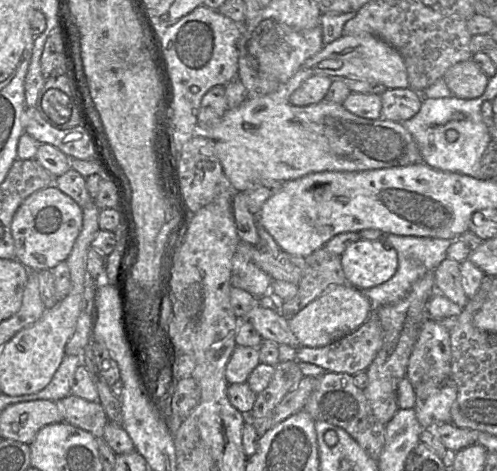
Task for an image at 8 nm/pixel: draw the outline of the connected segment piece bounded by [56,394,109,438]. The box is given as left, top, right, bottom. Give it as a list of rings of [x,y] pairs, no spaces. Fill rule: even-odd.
[[[73,394],[56,401],[64,416],[64,421],[90,432],[96,438],[103,437],[107,415],[98,401],[87,401]]]

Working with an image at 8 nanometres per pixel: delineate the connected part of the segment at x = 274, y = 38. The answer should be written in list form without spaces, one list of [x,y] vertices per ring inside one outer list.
[[[273,19],[263,20],[252,32],[248,42],[248,50],[257,59],[260,70],[278,79],[281,84],[287,82],[299,67],[323,46],[322,28],[319,24],[311,29],[301,30]]]

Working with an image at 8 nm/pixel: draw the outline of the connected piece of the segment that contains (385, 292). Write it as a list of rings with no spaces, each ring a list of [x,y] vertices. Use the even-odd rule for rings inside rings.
[[[390,234],[386,235],[383,241],[395,249],[398,266],[395,274],[388,281],[369,289],[360,289],[371,303],[372,314],[381,306],[394,304],[404,299],[417,280],[427,272],[433,271],[446,259],[447,249],[454,240]]]

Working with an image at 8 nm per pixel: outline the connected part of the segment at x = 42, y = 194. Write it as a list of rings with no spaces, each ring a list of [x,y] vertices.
[[[53,181],[49,187],[27,197],[14,214],[11,233],[15,259],[30,271],[51,270],[66,261],[81,232],[83,209]]]

